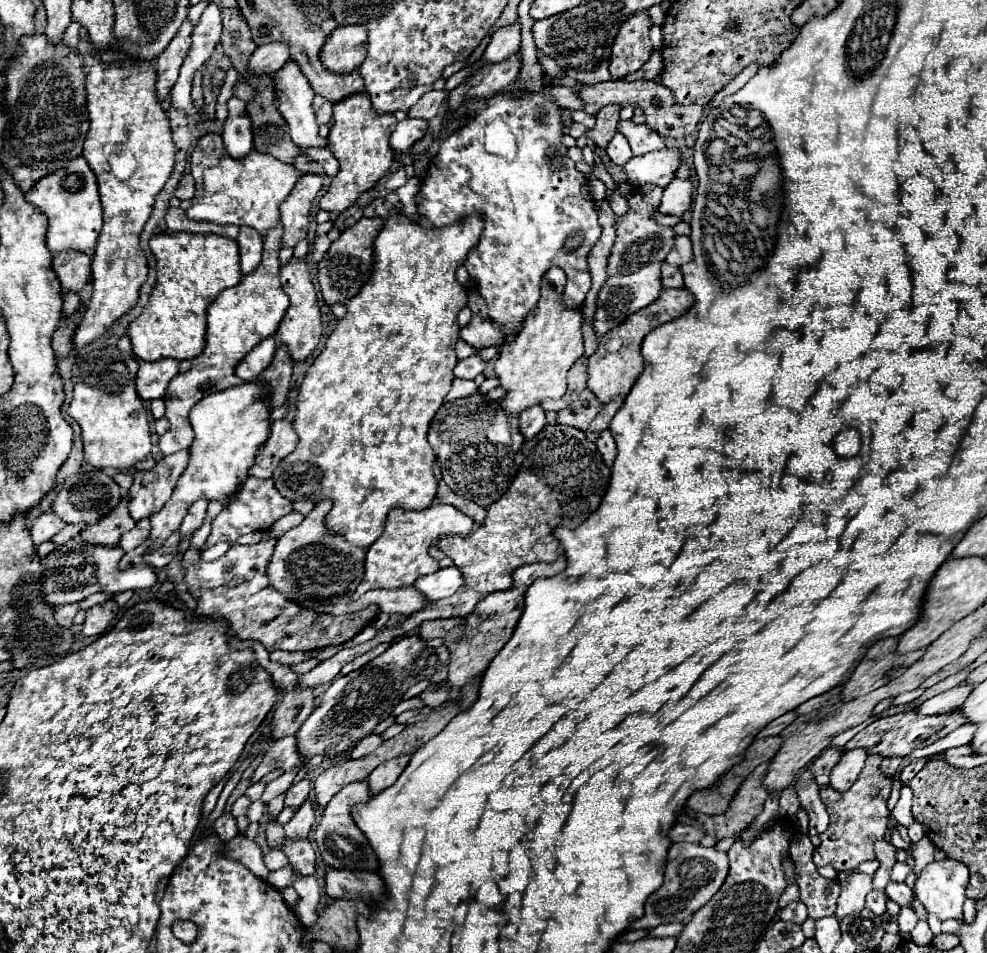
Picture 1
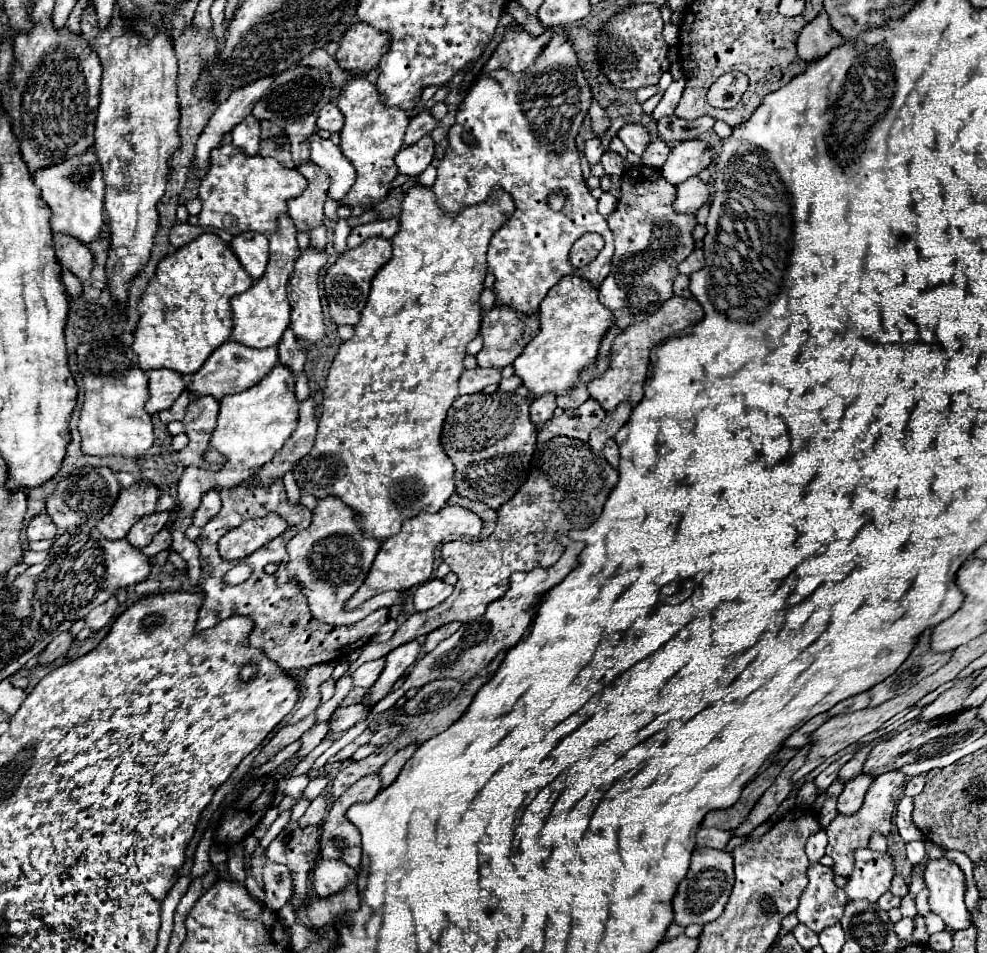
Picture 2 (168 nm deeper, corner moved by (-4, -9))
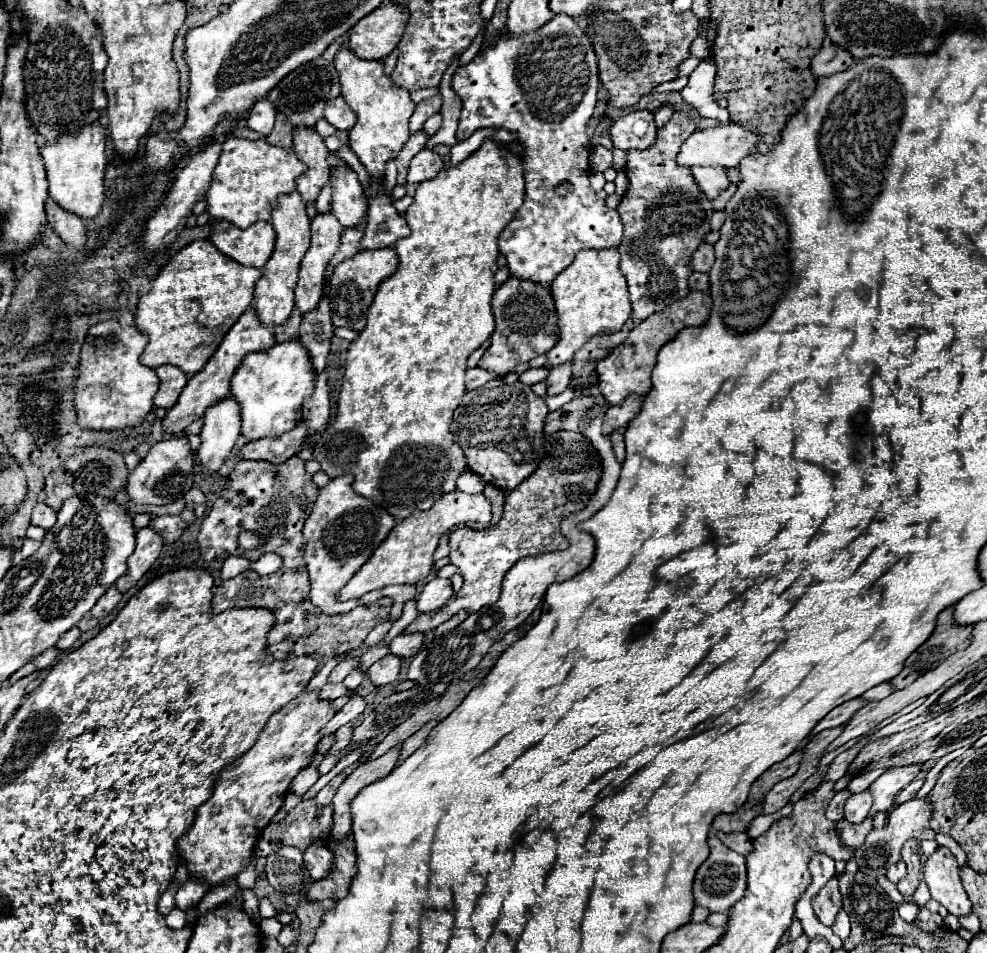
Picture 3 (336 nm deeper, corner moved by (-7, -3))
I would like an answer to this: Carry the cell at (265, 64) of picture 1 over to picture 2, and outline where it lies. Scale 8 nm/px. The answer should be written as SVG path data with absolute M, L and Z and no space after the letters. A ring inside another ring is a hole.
M275 75L273 77L261 77L259 81L243 85L239 89L235 89L229 95L229 99L217 107L217 111L213 113L213 117L209 119L209 123L205 125L205 129L197 141L195 167L199 169L199 175L207 173L209 151L219 147L221 137L225 133L229 133L239 121L243 121L251 113L253 105L265 95L265 91L269 89L269 85L273 85L273 81L275 81Z

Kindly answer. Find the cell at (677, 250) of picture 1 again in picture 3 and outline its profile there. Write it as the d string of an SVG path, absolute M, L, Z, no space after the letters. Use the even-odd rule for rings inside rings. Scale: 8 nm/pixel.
M702 243L696 253L694 253L694 259L692 259L692 267L694 271L702 271L702 273L708 273L710 267L714 265L714 245L710 243Z

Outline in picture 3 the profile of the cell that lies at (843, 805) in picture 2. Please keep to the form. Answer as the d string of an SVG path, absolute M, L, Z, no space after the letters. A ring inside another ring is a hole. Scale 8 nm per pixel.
M862 791L858 795L852 795L846 803L846 815L844 819L850 823L862 823L868 817L868 811L872 807L872 795L870 791Z

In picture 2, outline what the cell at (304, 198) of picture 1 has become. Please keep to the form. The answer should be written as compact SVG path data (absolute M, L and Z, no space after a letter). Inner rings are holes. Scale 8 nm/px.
M313 163L299 165L297 169L305 175L309 185L299 197L295 197L287 203L287 207L289 207L287 213L293 219L297 233L305 233L305 231L311 231L313 227L321 225L325 219L323 203L327 199L329 173L325 173L325 169L313 165Z

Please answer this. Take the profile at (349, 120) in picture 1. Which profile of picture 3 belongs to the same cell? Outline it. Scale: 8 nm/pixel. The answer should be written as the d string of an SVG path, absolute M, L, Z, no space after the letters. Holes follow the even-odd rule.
M342 45L334 57L334 65L340 75L342 97L358 115L356 125L350 129L348 143L368 169L370 177L378 179L384 175L388 159L396 157L400 153L400 147L404 147L404 143L408 141L408 119L412 117L416 105L412 103L408 91L392 85L392 79L384 73L384 61L360 59L348 45Z

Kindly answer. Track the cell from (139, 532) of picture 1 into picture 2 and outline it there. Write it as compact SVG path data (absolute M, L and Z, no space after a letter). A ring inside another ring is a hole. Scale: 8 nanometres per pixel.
M165 525L155 537L153 537L153 541L149 543L149 545L145 545L143 549L139 549L143 555L147 555L147 557L153 557L153 555L157 555L159 551L163 551L163 549L167 549L171 545L171 531L169 531L169 527Z

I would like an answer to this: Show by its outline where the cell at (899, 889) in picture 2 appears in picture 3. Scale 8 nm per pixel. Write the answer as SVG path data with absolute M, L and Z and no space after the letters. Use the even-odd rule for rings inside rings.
M898 861L896 865L892 865L890 869L888 869L888 879L892 881L892 883L898 883L900 879L904 879L906 877L906 863L904 861Z

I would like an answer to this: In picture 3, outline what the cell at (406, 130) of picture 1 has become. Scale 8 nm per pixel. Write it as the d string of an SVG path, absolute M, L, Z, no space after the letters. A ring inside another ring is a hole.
M422 149L420 155L416 155L410 161L410 169L408 169L408 183L422 183L428 179L434 179L440 171L444 169L444 161L438 153L434 153L432 149Z

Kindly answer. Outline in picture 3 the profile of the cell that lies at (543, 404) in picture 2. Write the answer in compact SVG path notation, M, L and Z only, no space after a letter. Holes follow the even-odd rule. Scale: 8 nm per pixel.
M572 359L568 363L562 363L560 367L554 367L546 379L548 385L548 395L558 395L562 393L572 377Z

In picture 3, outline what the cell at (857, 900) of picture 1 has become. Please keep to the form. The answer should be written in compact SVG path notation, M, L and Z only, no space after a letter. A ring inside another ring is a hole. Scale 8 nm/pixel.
M914 797L910 801L906 801L904 805L898 805L890 817L888 817L888 825L884 829L872 829L864 841L862 847L856 849L854 853L854 861L858 863L860 871L866 875L884 875L888 871L888 863L898 863L900 861L900 851L902 845L906 843L906 839L934 839L934 831L930 829L930 819L932 819L932 803L928 801L928 797Z

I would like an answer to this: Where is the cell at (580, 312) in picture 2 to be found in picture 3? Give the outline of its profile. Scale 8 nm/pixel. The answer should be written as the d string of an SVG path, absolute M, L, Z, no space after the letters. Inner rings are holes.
M618 247L580 251L572 267L560 273L550 287L560 317L560 341L546 353L548 369L572 359L572 355L596 333L618 331L632 313L628 285L620 271Z

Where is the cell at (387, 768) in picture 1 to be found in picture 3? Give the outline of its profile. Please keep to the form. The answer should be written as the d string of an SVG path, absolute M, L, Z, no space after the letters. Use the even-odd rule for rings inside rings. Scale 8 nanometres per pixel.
M430 721L430 723L426 723L420 731L416 731L412 737L408 737L406 739L406 743L402 745L402 753L400 753L400 761L404 761L404 759L408 759L420 745L422 745L422 741L428 737L428 733L434 729L438 725L438 721Z

